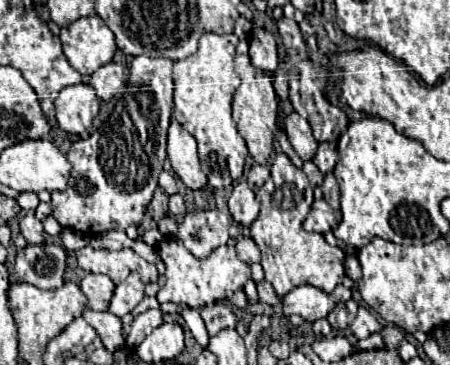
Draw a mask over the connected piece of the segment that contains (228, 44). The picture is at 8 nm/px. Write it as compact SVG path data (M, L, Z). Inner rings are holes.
M205 32L199 40L199 48L193 56L177 60L173 66L175 82L175 108L173 118L197 140L201 166L209 168L207 188L225 188L233 178L227 170L227 156L235 148L245 148L245 140L237 134L231 120L231 100L239 86L239 76L233 70L233 56L239 38L235 34Z

